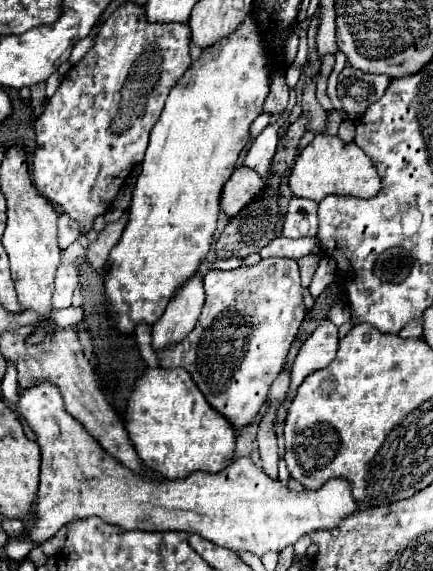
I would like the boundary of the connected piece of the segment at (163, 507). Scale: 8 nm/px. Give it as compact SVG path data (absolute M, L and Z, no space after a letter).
M38 382L28 388L20 388L16 412L20 414L22 422L30 426L30 430L36 434L36 444L42 452L42 466L40 466L40 488L36 498L36 522L26 522L26 532L32 542L44 542L50 536L54 536L62 526L66 526L72 520L98 516L108 524L116 524L124 530L148 530L148 532L164 532L164 530L184 530L184 532L196 532L208 540L212 540L218 546L230 548L230 550L248 550L252 554L266 554L266 552L280 552L286 546L296 544L298 538L322 530L332 528L340 524L340 520L346 520L358 510L358 504L352 496L352 484L344 478L332 478L324 482L318 490L302 490L294 492L280 480L270 478L262 468L258 468L250 458L236 458L232 464L228 464L222 472L210 474L210 472L192 472L186 478L180 480L146 480L128 468L124 468L116 458L104 452L100 448L98 440L86 432L86 428L72 418L66 408L60 390L56 390L56 384L52 382Z

